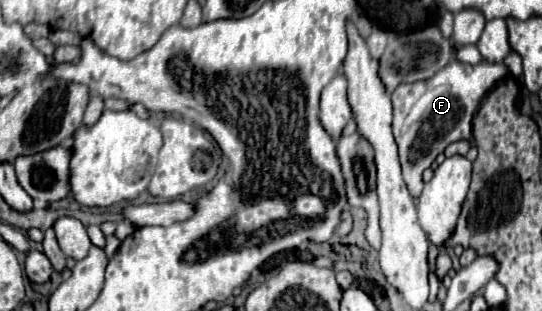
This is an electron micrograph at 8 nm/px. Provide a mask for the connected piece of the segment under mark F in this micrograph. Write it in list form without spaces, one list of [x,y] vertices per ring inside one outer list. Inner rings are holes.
[[[453,60],[433,78],[413,84],[401,84],[399,90],[405,90],[405,98],[401,98],[401,110],[395,110],[393,118],[393,134],[399,146],[399,160],[403,168],[405,184],[411,196],[419,196],[423,190],[421,174],[427,170],[439,152],[445,150],[447,144],[455,140],[471,138],[471,120],[475,110],[479,108],[483,96],[505,76],[509,74],[505,64],[495,64],[481,60],[479,64],[463,64]],[[409,106],[409,108],[407,108]],[[413,120],[413,122],[407,122]]]

